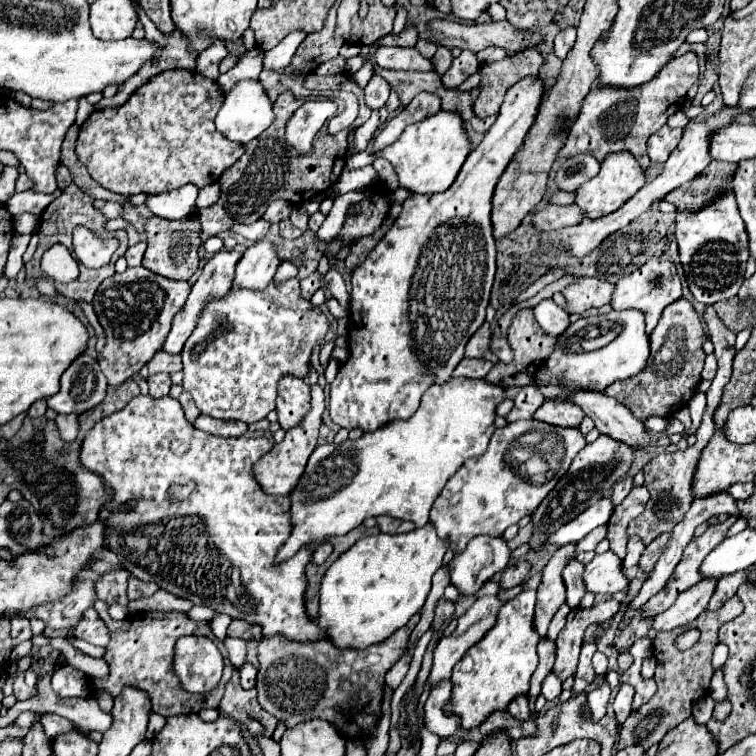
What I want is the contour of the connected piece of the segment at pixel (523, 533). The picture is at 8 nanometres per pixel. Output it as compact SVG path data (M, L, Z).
M530 520L530 524L528 524L528 526L524 526L524 528L520 528L520 532L516 534L516 538L508 542L508 546L514 550L514 548L518 548L518 546L522 546L522 544L530 542L530 538L532 538L532 528L534 528L534 522Z

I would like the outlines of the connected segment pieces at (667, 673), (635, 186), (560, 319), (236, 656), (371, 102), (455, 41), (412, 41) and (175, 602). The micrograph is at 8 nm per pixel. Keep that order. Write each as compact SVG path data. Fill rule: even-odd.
M736 596L730 598L720 610L714 610L714 612L704 610L694 620L694 628L698 628L702 634L700 634L700 640L690 650L678 650L674 646L674 638L682 632L680 628L668 630L668 632L664 632L664 630L658 632L658 636L654 638L654 658L656 658L654 680L658 684L658 690L650 702L642 704L638 710L634 710L628 716L628 720L622 724L618 750L632 746L632 744L640 744L644 750L648 750L650 746L658 744L666 736L668 730L672 730L674 726L678 726L682 720L686 720L692 714L694 702L710 692L710 678L714 674L712 650L718 644L718 628L724 622L734 620L738 614L742 614L742 602Z
M616 152L616 154L606 156L602 160L600 172L576 190L576 204L586 212L588 218L600 218L618 210L644 184L646 184L646 172L638 164L638 160L630 152Z
M552 298L542 300L536 308L536 320L538 324L544 328L546 334L558 338L566 332L566 328L570 326L570 314L566 310L562 310Z
M226 638L228 658L236 668L242 668L246 664L246 644L248 640L242 640L242 638Z
M372 76L370 82L364 88L366 92L366 102L370 108L382 108L388 100L390 94L390 84L386 84L386 80L382 80L382 76Z
M432 20L428 24L436 42L448 48L466 48L472 52L480 52L488 46L502 46L510 54L520 52L526 46L534 46L542 42L538 32L528 34L516 30L510 22L488 22L488 24L460 24L454 20Z
M406 28L402 30L398 36L388 34L382 40L378 40L382 46L416 46L418 42L418 32L414 28Z
M158 590L154 596L150 596L150 598L146 598L146 600L130 602L130 604L128 604L128 610L130 610L130 612L148 612L148 610L164 610L164 612L178 610L178 612L188 612L192 606L194 606L194 604L192 604L190 600L176 598L176 596L172 596L170 592Z

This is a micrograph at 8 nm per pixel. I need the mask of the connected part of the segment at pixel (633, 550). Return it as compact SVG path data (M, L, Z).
M632 536L628 540L628 552L626 552L626 558L624 558L624 568L630 568L630 566L636 566L642 552L644 552L644 542L640 540L640 536Z

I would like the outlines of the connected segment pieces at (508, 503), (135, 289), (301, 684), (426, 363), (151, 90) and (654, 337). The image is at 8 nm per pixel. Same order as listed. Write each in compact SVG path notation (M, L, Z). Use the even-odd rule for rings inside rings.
M518 420L508 424L506 428L498 428L490 440L488 450L480 458L466 460L466 464L462 464L462 468L448 480L448 484L436 498L430 510L430 520L436 524L438 536L450 538L450 550L454 552L454 556L462 554L468 542L478 534L502 536L508 526L518 524L524 516L530 516L538 508L538 504L568 472L570 462L584 446L586 438L580 428L558 428L538 420Z
M144 266L128 268L122 274L116 272L98 286L92 306L106 332L106 346L98 354L98 362L110 386L120 386L124 380L136 374L158 350L162 350L172 328L172 320L186 304L190 290L190 282L176 282L158 276Z
M414 614L410 624L398 628L388 640L372 644L366 650L342 650L330 640L300 644L282 636L264 638L258 646L258 702L266 712L280 722L286 722L286 726L310 718L324 718L334 722L338 732L346 738L356 738L360 734L368 736L374 732L380 716L384 674L406 650L410 632L418 622L420 614Z
M526 76L520 82L516 82L508 92L506 98L500 106L498 112L498 120L494 122L494 126L486 132L482 144L470 152L470 156L466 158L466 164L462 166L462 172L458 174L458 180L454 180L454 184L446 190L446 192L438 192L438 194L414 194L410 196L404 204L402 204L402 212L396 218L394 226L386 232L386 236L376 244L376 248L368 254L368 258L354 270L352 274L352 310L350 310L350 330L348 330L348 344L350 344L350 358L340 366L334 382L330 384L330 418L334 424L342 426L342 428L356 428L360 426L364 432L372 432L376 428L380 428L382 424L390 422L390 420L398 420L398 418L408 418L410 414L416 412L422 394L426 392L426 388L434 382L444 382L446 378L452 376L452 370L456 368L456 364L462 360L464 356L464 346L470 340L470 336L484 324L486 318L486 306L488 306L488 298L490 298L490 288L494 282L494 272L496 272L496 246L494 246L494 236L492 236L492 228L490 228L490 204L492 204L492 194L494 194L494 186L500 180L502 172L506 170L506 164L510 164L514 152L518 152L538 116L538 108L542 104L542 100L546 98L546 88L544 88L544 78L542 76Z
M190 70L166 71L122 108L94 110L80 126L76 156L100 186L118 194L160 194L184 184L204 188L244 152L242 144L226 140L214 126L222 102L224 94L214 80Z
M686 298L668 304L662 312L658 326L650 334L650 364L646 364L646 368L638 376L614 382L604 392L628 406L638 420L646 420L650 416L674 416L680 408L690 402L702 380L700 374L706 358L702 344L706 340L708 336L704 320L698 316L694 306Z

